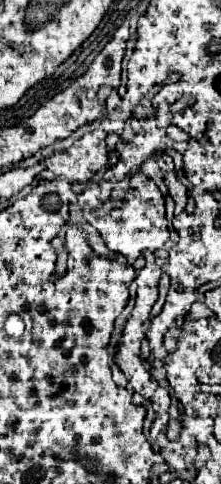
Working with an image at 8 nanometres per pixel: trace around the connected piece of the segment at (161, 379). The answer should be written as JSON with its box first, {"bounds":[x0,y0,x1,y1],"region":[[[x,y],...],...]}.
{"bounds":[151,360,169,387],"region":[[[155,360],[151,362],[153,367],[152,369],[152,377],[155,379],[159,385],[165,387],[165,385],[169,385],[166,378],[166,370],[164,368],[164,363],[161,360]]]}

